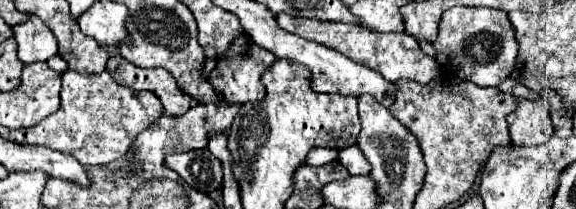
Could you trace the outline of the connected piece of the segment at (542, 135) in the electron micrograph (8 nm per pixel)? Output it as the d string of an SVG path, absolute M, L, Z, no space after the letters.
M545 96L531 102L519 98L519 106L515 112L507 116L511 142L515 146L531 146L543 144L553 136L551 124L551 106Z

